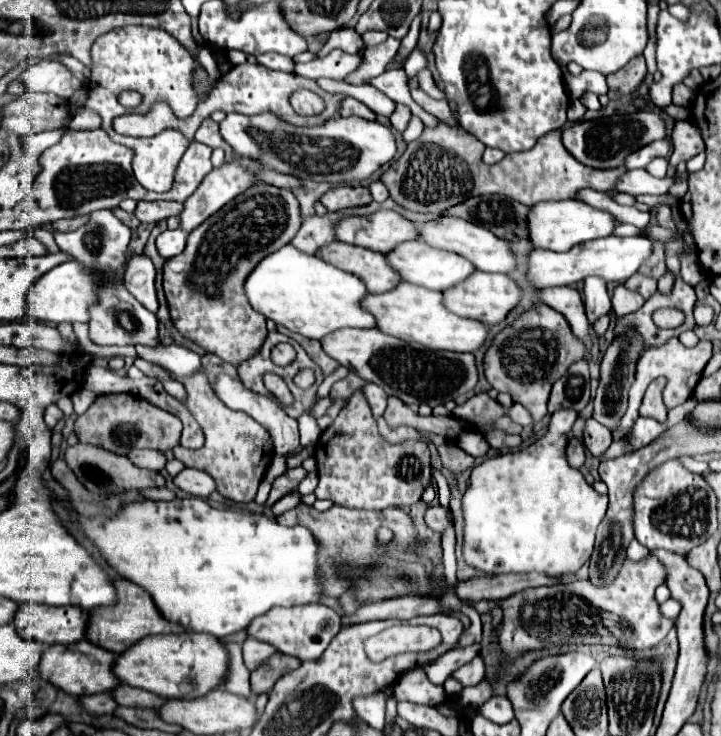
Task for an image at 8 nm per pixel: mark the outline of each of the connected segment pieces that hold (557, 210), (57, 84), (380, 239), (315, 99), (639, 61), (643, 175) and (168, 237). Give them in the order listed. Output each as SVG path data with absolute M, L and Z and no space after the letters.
M559 200L559 202L539 202L531 208L531 214L527 214L527 230L533 248L543 248L543 250L555 250L555 252L565 252L573 248L575 244L595 240L609 236L615 228L615 216L609 212L597 210L581 200Z
M35 62L19 76L19 80L29 92L49 92L65 100L79 88L79 80L57 62Z
M377 210L369 216L347 216L335 224L339 242L363 246L377 252L389 252L399 242L415 240L417 230L413 222L395 210Z
M299 90L299 92L295 92L295 94L291 96L291 106L293 106L295 110L303 110L303 116L307 116L307 114L319 114L319 112L325 108L323 100L321 100L317 94L309 92L309 90Z
M639 54L631 62L627 62L627 66L623 66L623 70L617 70L615 74L607 76L609 90L619 90L623 94L633 94L637 90L637 86L641 84L641 80L645 78L645 74L647 74L645 58L643 58L643 54Z
M629 170L623 174L623 178L619 178L615 192L621 194L631 194L631 196L639 196L639 194L665 194L669 192L671 184L675 182L675 178L653 178L647 170Z
M165 230L163 234L157 236L157 252L161 254L161 258L169 260L177 254L183 252L185 248L185 240L187 240L187 232L185 230Z

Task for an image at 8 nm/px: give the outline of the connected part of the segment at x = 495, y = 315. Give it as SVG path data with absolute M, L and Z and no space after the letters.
M479 272L471 274L467 282L459 282L459 286L453 286L451 290L443 292L443 306L447 310L463 316L463 318L475 318L487 326L503 322L507 312L517 306L519 302L519 288L513 280L509 280L505 274L489 274L489 272Z

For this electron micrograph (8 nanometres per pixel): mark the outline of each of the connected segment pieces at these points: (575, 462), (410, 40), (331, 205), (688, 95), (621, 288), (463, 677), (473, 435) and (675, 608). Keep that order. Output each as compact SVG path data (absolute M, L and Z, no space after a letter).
M569 440L567 446L565 446L565 456L567 456L567 462L571 468L581 468L583 462L585 462L585 448L583 448L583 442L581 440Z
M419 13L411 23L409 32L401 40L401 46L398 53L394 57L394 61L396 62L404 61L412 52L413 48L415 48L421 28L421 21L422 21L422 14Z
M335 186L321 196L321 204L331 212L367 202L371 202L371 192L367 186Z
M685 84L675 86L675 90L673 90L673 104L689 106L691 104L691 98L693 98L693 90L691 88L687 88Z
M617 284L613 290L613 310L617 316L631 314L645 304L645 298L639 292L625 288L625 284Z
M475 656L471 662L461 666L453 678L457 678L463 686L475 686L485 676L485 660L481 656Z
M465 430L459 434L459 448L463 448L467 454L479 458L489 450L489 444L485 442L483 434L477 430Z
M669 598L667 602L663 602L661 606L661 614L665 614L665 618L677 618L677 614L679 614L679 610L681 610L681 606L679 606L679 602L677 600L673 600L673 598Z

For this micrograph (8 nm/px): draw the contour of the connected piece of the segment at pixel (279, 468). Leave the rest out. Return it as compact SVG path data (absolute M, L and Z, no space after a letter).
M275 455L269 468L267 468L267 474L265 474L265 482L273 482L275 478L279 478L281 474L287 472L287 458L285 456Z

